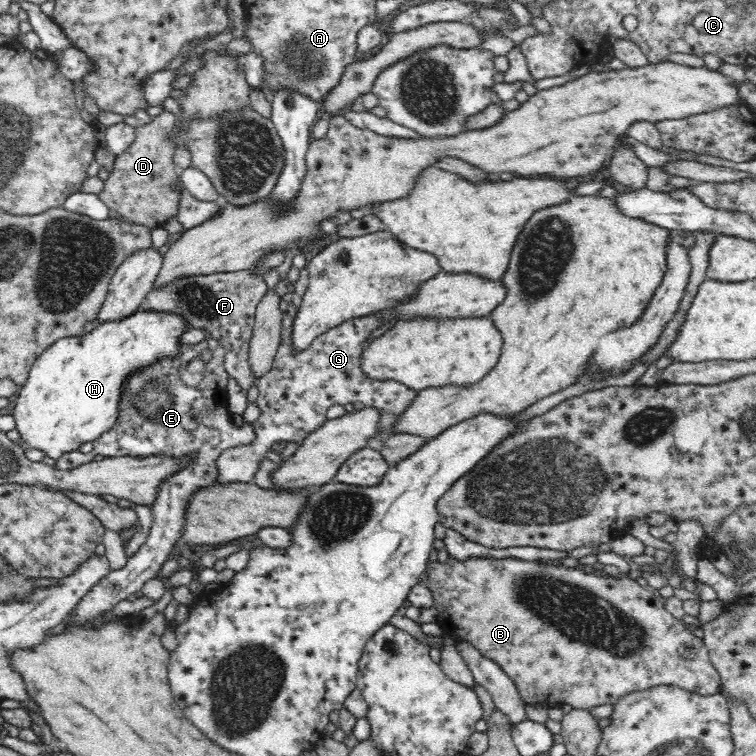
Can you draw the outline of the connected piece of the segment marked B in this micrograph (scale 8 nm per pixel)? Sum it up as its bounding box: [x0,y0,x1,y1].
[424,558,721,710]

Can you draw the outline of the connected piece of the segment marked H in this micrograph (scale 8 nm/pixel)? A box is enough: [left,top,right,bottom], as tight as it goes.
[13,310,187,461]

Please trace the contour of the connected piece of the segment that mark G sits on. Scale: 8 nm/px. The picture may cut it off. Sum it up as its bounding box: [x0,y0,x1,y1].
[213,267,417,484]

